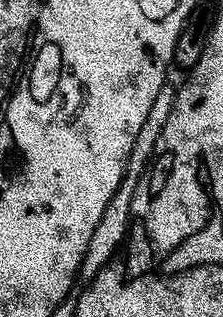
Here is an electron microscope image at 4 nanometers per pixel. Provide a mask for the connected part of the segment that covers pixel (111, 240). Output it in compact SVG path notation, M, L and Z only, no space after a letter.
M170 82L162 87L160 94L156 94L156 102L152 102L152 110L148 110L148 118L144 122L140 134L136 134L136 142L130 151L131 157L134 158L131 158L126 163L126 172L122 176L120 186L116 190L116 194L112 196L111 202L108 202L107 209L100 216L100 222L96 224L96 228L92 232L92 239L88 242L88 249L85 250L85 258L82 259L81 270L79 272L79 279L81 281L89 282L93 280L104 265L109 264L117 255L116 250L126 236L128 224L132 222L133 212L131 210L131 203L134 201L138 184L144 179L144 173L148 168L147 161L145 159L143 161L138 160L138 156L146 156L145 158L153 157L154 147L160 138L160 130L164 130L164 122L168 122L168 114L172 114L175 95L175 85Z

